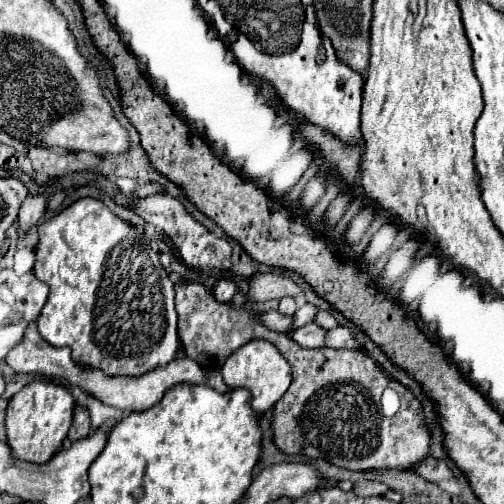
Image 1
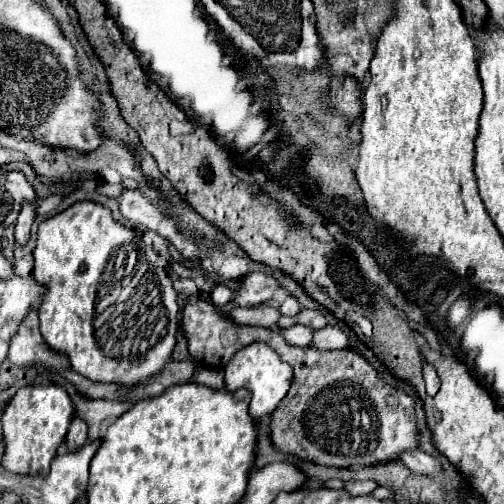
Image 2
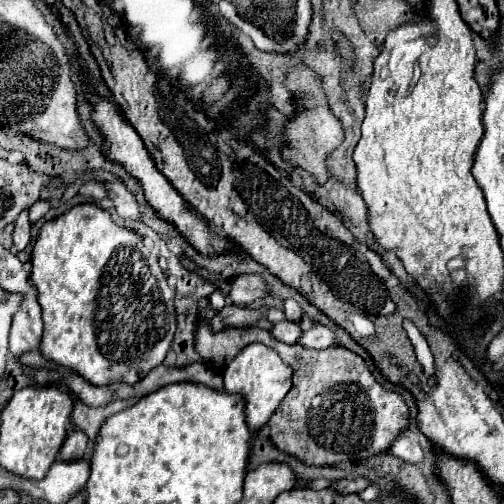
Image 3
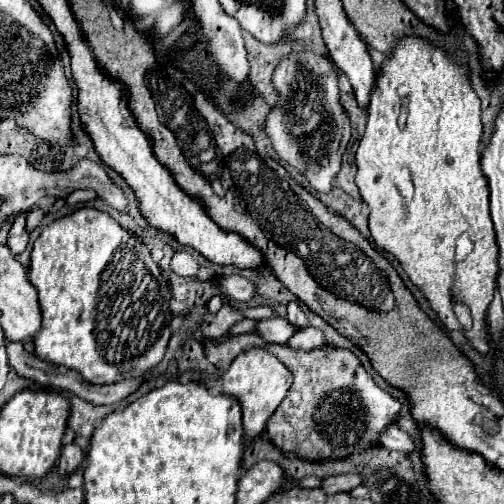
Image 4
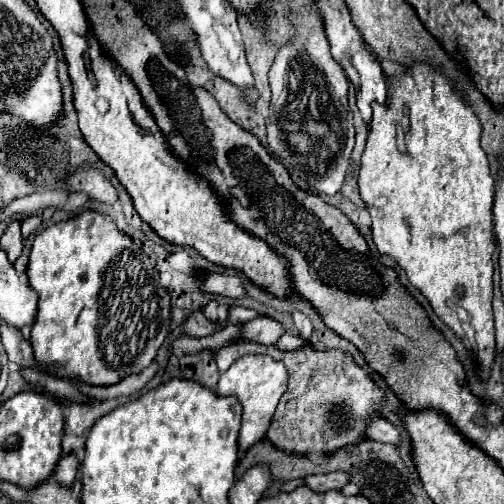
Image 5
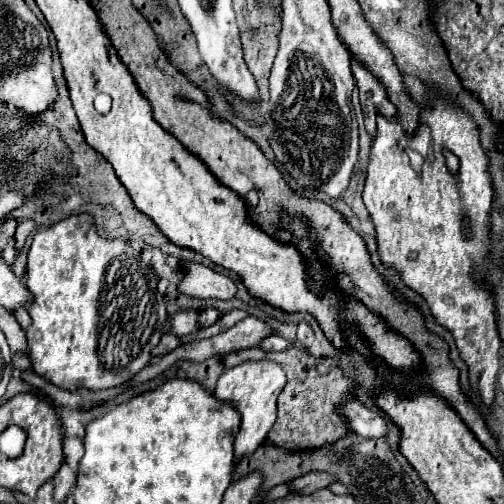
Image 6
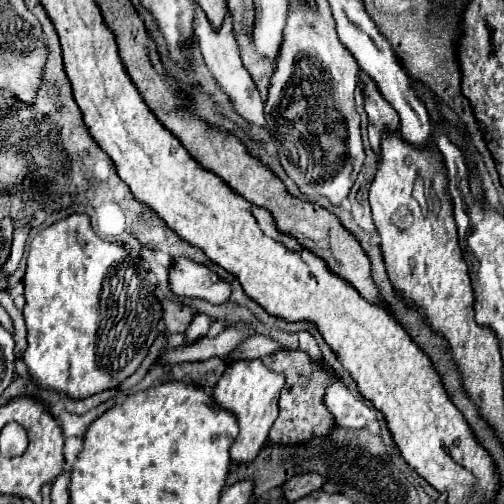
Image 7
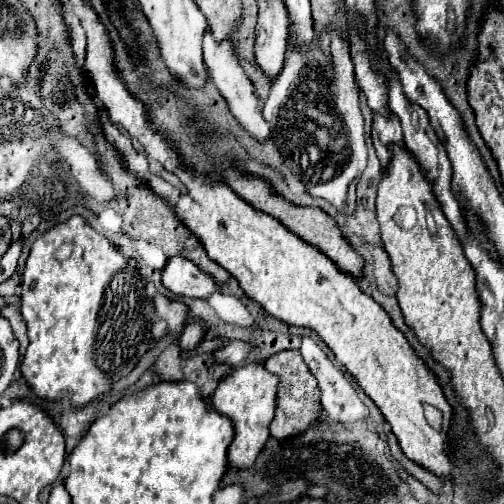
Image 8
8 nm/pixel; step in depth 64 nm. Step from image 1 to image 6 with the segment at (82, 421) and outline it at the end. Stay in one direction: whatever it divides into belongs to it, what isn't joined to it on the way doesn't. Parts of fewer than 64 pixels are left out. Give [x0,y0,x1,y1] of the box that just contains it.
[54,460,76,502]

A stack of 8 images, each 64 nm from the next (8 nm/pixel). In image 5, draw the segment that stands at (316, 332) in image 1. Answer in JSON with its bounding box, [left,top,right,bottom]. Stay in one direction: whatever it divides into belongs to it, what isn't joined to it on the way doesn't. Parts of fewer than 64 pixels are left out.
[240,316,286,344]

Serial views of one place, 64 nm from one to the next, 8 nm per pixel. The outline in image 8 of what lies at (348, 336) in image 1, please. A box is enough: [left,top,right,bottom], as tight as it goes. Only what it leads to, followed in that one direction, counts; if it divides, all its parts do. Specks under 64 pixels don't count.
[212,340,256,368]

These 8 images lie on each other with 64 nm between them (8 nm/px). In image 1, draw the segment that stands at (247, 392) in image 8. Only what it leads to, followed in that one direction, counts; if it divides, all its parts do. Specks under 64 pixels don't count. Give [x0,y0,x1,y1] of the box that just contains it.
[222,340,292,414]

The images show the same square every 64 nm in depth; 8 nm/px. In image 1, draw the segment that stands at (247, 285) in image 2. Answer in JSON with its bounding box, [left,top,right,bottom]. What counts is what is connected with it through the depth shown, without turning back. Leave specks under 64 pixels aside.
[248,274,304,302]

